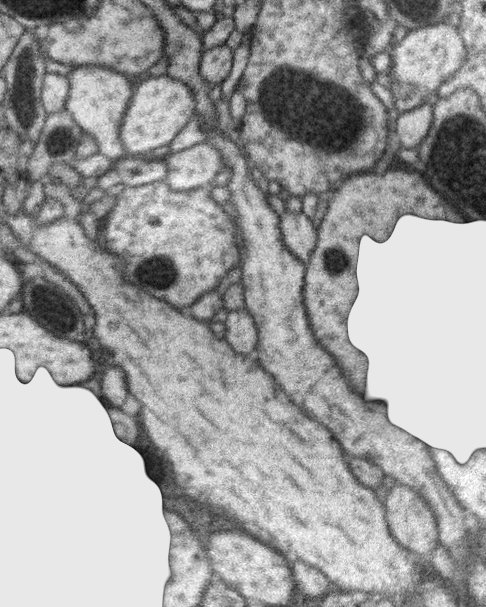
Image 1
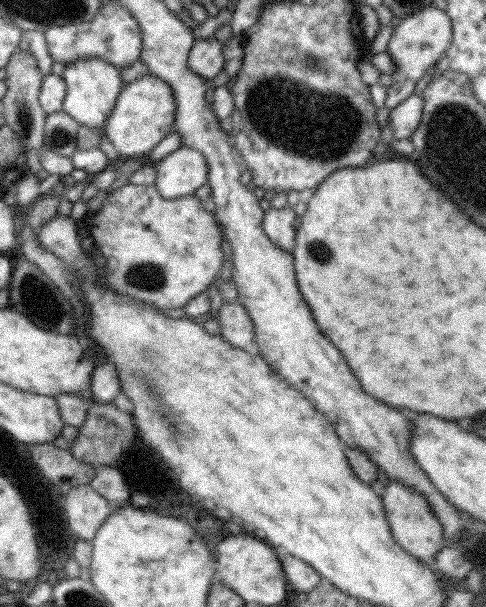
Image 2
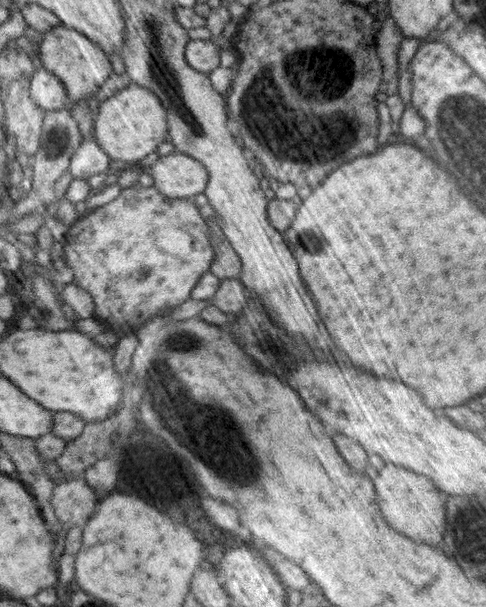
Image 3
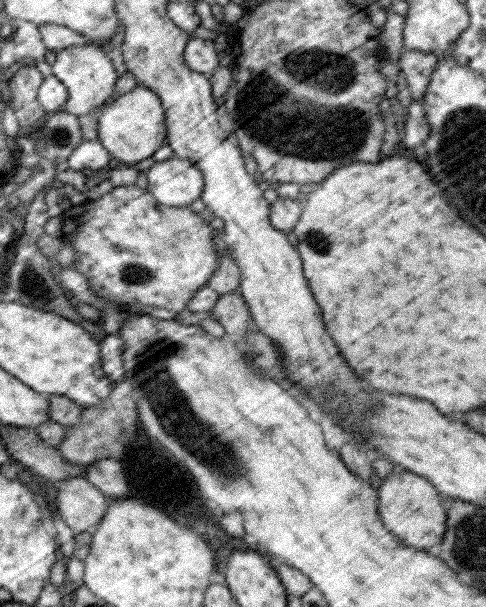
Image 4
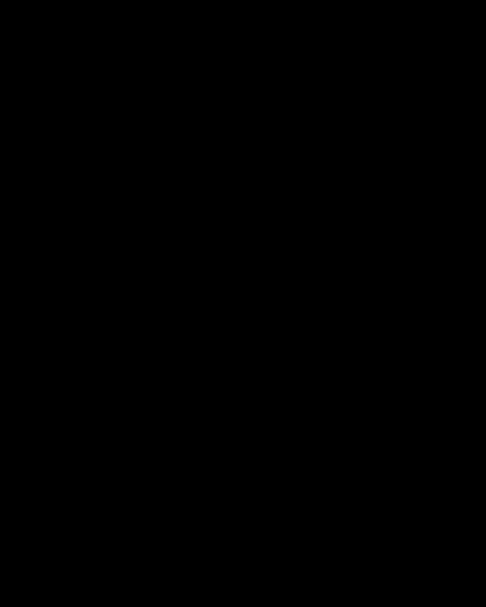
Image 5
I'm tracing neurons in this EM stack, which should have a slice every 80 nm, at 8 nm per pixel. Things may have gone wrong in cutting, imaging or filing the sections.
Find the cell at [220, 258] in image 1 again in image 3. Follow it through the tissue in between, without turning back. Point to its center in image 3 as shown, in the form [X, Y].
[148, 253]

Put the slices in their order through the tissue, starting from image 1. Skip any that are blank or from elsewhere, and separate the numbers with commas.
1, 2, 4, 3

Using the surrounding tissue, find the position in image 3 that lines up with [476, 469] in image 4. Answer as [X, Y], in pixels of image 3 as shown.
[472, 467]

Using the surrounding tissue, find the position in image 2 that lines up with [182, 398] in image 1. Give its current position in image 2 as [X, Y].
[175, 395]

